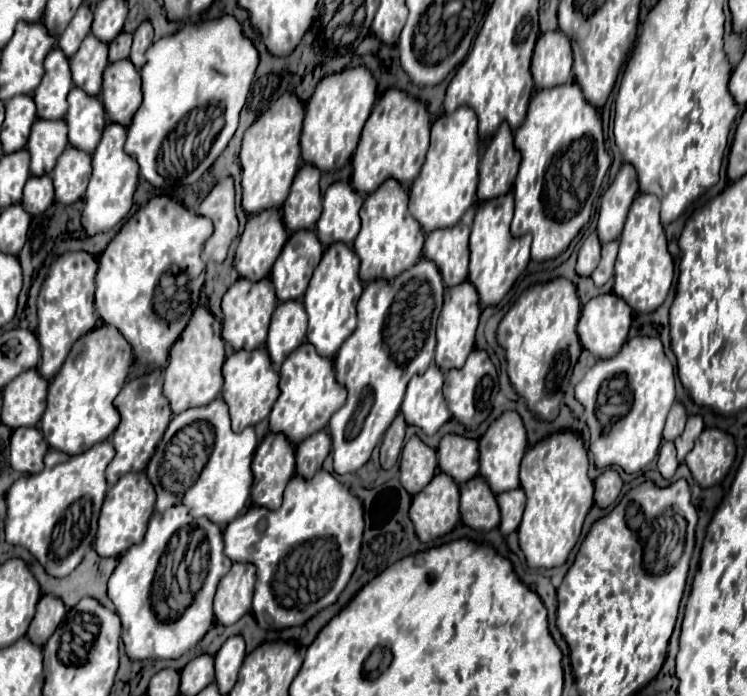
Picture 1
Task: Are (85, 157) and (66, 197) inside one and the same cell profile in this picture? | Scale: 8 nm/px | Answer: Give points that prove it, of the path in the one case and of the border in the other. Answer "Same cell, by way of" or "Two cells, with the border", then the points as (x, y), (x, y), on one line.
Same cell, by way of (75, 179)

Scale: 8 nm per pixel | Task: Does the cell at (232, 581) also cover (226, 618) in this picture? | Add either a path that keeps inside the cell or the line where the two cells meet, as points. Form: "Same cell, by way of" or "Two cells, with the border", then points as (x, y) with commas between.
Same cell, by way of (232, 600)

